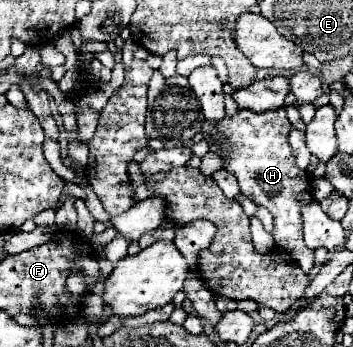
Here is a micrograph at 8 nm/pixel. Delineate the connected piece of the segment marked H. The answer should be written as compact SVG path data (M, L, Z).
M285 109L253 113L239 111L231 119L225 117L223 123L203 121L203 137L209 143L211 151L219 151L219 155L227 155L227 171L233 173L239 181L241 193L249 197L255 205L267 207L275 219L273 239L279 247L287 249L291 257L303 267L303 271L313 269L313 251L303 241L303 221L301 211L311 203L309 185L301 185L301 189L293 191L293 183L311 183L307 171L301 171L295 165L295 155L289 145L291 123L285 115Z

